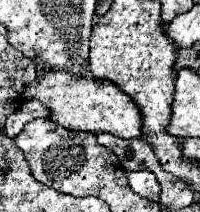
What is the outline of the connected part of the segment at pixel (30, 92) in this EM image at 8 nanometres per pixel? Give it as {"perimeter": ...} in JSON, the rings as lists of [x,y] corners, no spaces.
{"perimeter":[[[53,70],[41,80],[31,82],[23,92],[25,100],[39,100],[43,106],[51,108],[51,120],[69,130],[81,132],[109,132],[119,138],[141,138],[143,118],[139,106],[113,82],[93,78],[93,76],[69,76],[69,72]]]}

